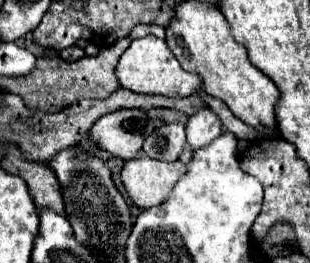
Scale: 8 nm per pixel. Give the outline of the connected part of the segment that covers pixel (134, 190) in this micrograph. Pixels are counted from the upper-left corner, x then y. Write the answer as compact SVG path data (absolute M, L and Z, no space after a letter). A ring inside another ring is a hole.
M141 152L139 158L133 158L123 164L121 180L129 194L129 198L139 208L151 208L161 204L175 182L183 176L185 164L183 162L163 162L153 160Z

